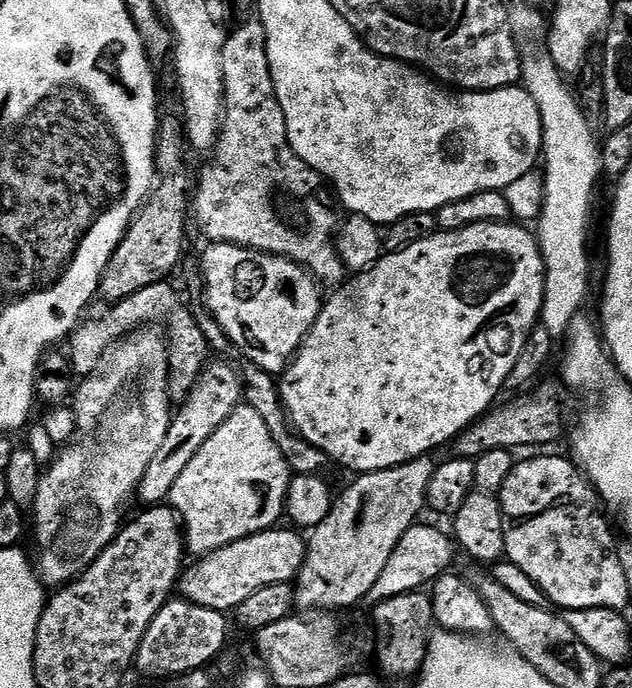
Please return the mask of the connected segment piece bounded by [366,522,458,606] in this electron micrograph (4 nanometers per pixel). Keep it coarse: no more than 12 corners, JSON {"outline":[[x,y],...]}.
{"outline":[[445,529],[402,534],[369,605],[427,589],[458,556]]}

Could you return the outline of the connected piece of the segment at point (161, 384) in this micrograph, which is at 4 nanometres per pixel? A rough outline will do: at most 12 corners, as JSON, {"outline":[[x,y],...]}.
{"outline":[[137,327],[74,392],[76,437],[30,509],[34,567],[71,584],[125,523],[174,399]]}

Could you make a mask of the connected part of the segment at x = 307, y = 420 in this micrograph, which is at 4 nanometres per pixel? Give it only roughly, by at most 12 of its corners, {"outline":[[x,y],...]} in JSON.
{"outline":[[516,223],[437,230],[323,301],[279,381],[352,474],[497,403],[541,319]]}

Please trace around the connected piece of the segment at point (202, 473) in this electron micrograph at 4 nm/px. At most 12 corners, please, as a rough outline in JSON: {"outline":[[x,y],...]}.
{"outline":[[241,403],[168,495],[196,558],[277,527],[293,475]]}

